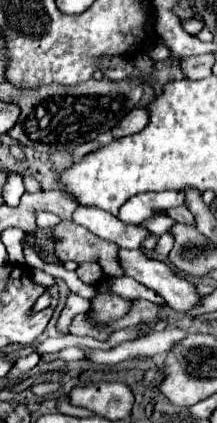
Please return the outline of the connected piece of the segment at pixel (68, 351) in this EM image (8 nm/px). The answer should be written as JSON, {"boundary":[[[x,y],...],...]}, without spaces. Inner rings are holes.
{"boundary":[[[65,348],[54,354],[42,354],[42,360],[46,360],[46,362],[50,362],[50,360],[62,359],[64,361],[79,361],[84,360],[86,355],[84,351],[76,348]]]}

